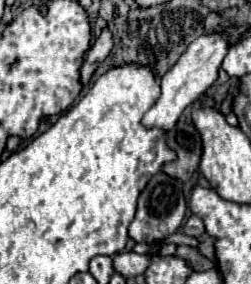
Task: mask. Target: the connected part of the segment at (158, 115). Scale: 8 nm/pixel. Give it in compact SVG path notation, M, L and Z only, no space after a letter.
M202 35L196 41L192 41L188 45L188 49L182 53L182 57L176 61L176 65L162 75L160 79L160 97L158 101L146 111L142 125L148 129L162 129L162 131L170 131L180 113L192 105L198 97L204 95L206 89L212 87L212 83L218 79L218 71L222 65L222 59L228 51L228 41L222 35Z

